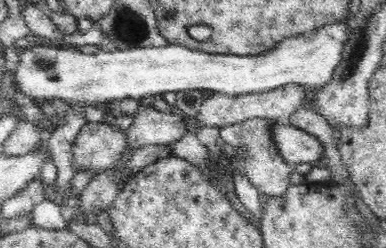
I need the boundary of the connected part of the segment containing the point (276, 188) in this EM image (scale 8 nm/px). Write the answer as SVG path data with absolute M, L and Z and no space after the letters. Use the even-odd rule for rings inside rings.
M248 119L248 121L234 123L234 125L219 129L219 137L233 149L237 164L263 198L286 195L286 191L291 185L290 173L295 171L295 165L289 164L282 158L276 142L274 142L273 123L278 122L268 119Z

